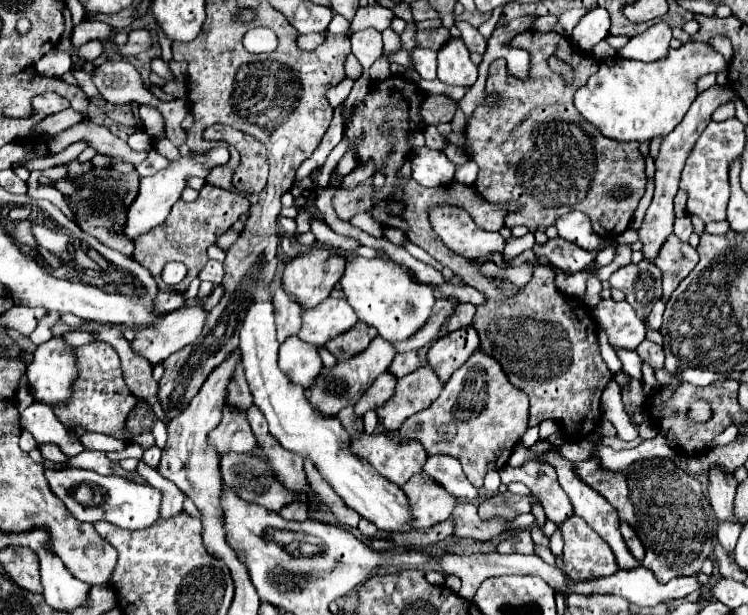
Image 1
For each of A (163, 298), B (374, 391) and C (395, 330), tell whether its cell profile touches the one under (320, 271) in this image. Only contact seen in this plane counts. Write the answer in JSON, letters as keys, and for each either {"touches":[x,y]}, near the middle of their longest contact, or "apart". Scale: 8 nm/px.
{"A":"apart","B":"apart","C":{"touches":[344,269]}}

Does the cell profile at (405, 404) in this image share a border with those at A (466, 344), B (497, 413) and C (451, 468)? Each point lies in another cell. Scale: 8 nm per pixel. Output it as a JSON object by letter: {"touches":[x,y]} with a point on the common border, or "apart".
{"A":{"touches":[435,373]},"B":{"touches":[421,410]},"C":"apart"}

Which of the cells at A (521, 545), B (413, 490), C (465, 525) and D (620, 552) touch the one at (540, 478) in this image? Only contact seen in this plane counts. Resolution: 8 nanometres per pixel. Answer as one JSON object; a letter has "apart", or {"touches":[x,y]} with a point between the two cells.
{"A":"apart","B":"apart","C":"apart","D":{"touches":[558,480]}}

